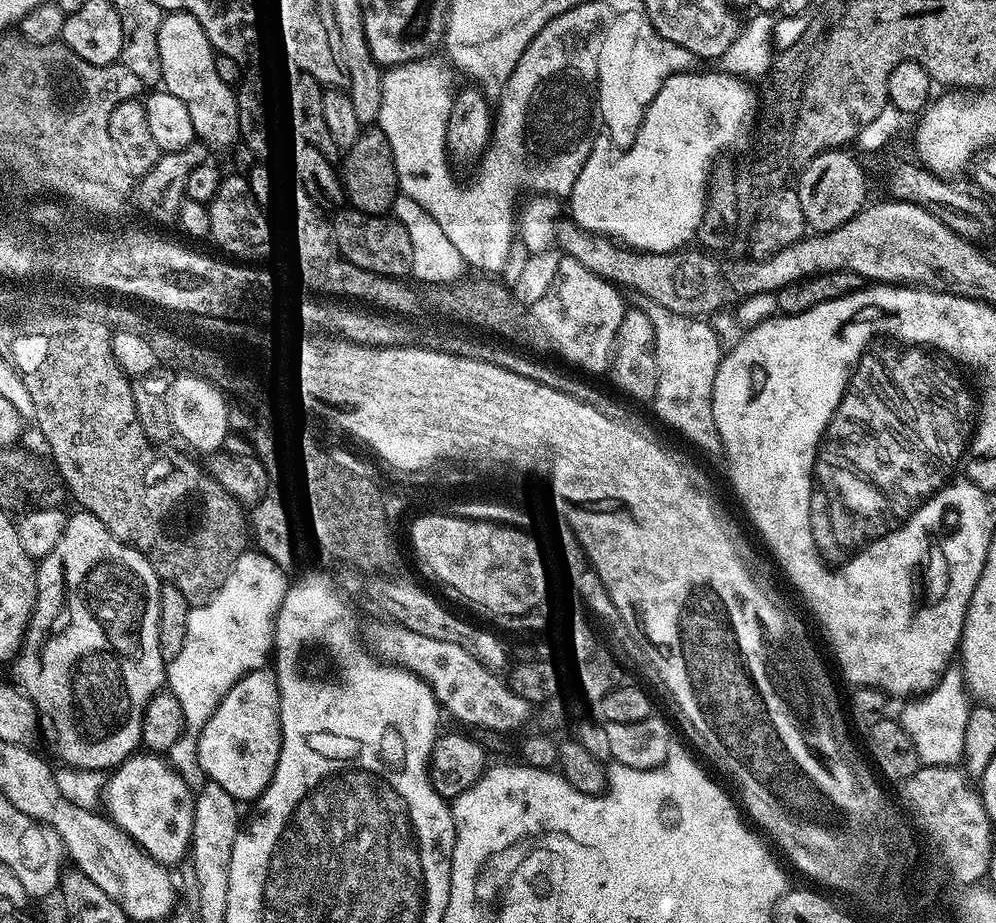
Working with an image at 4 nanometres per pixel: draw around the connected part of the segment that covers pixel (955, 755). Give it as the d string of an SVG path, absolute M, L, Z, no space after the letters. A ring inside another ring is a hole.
M949 667L931 689L915 698L898 713L902 730L914 742L921 765L956 766L963 761L963 738L966 731L966 720L970 709L970 692L964 683L964 674L959 667Z

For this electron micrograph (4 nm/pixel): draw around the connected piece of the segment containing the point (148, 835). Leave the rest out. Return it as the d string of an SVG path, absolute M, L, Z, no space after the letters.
M133 754L107 779L102 804L113 824L160 864L173 866L189 853L194 822L193 789L160 754Z

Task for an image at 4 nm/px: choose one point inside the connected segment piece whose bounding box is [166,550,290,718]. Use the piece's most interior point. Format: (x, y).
(231, 634)

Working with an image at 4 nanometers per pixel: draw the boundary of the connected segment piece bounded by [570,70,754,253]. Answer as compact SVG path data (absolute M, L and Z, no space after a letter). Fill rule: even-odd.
M696 71L676 72L664 81L645 112L635 140L619 154L607 144L608 149L604 142L596 144L578 178L570 185L570 216L577 227L615 238L627 247L641 252L675 253L687 245L684 243L688 239L692 240L697 235L704 218L709 171L717 157L739 134L748 115L753 115L754 92L753 89L748 89L751 87L741 77L734 76L731 72Z

